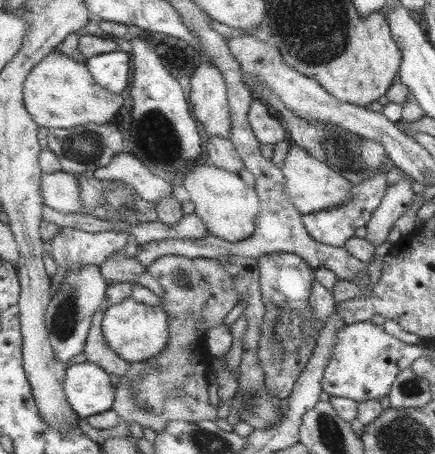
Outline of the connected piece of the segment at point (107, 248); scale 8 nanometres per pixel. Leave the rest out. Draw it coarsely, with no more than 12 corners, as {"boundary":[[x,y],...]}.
{"boundary":[[60,230],[50,240],[56,272],[52,292],[68,264],[100,265],[124,251],[126,233]]}

